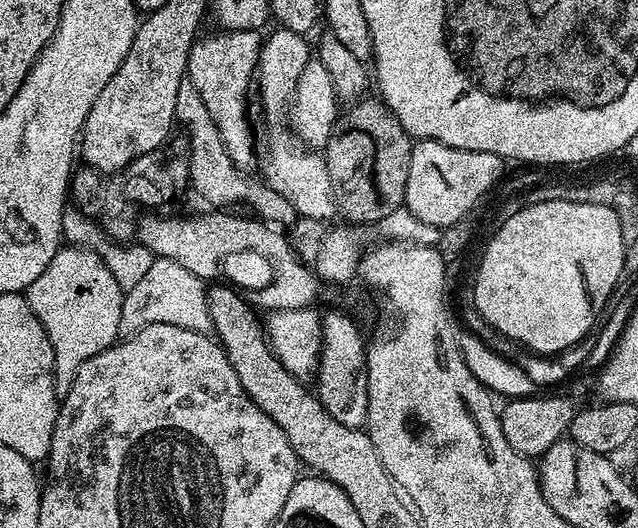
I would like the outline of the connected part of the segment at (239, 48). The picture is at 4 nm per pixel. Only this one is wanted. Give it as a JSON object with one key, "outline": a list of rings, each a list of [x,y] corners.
{"outline":[[[221,30],[216,34],[218,36],[202,35],[194,43],[189,51],[187,80],[198,90],[231,162],[240,170],[249,170],[247,168],[257,164],[257,140],[253,137],[253,124],[249,121],[249,87],[252,89],[255,84],[263,36],[260,31]]]}

